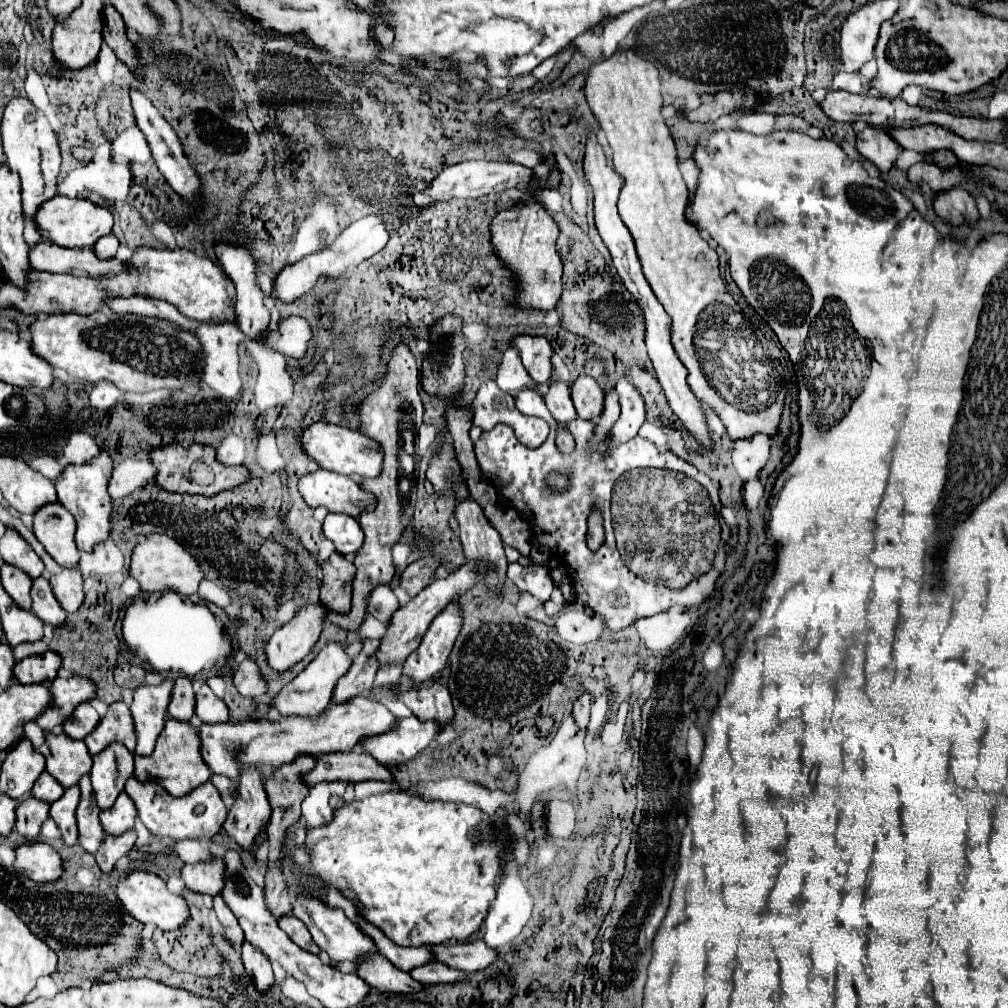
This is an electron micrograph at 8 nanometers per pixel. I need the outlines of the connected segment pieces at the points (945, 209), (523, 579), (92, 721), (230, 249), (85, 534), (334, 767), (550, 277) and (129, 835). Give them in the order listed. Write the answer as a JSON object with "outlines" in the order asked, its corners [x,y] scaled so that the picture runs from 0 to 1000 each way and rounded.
{"outlines":[[[[953,185],[945,188],[938,188],[934,192],[926,194],[926,206],[930,214],[938,216],[945,224],[951,224],[955,220],[965,222],[971,216],[971,208],[967,204],[967,196]]],[[[509,558],[503,562],[503,573],[507,573],[517,587],[525,587],[537,597],[545,595],[549,587],[547,569],[541,562],[535,562],[535,560],[517,562],[515,558]]],[[[84,696],[84,698],[76,700],[76,704],[68,712],[68,716],[63,718],[63,724],[70,732],[82,734],[86,728],[92,726],[92,722],[98,718],[98,714],[100,714],[100,710],[96,708],[96,704],[88,696]]],[[[215,238],[213,240],[213,250],[215,250],[215,256],[217,256],[219,264],[231,276],[231,282],[235,286],[235,300],[233,300],[233,306],[235,306],[235,321],[237,321],[239,329],[247,337],[253,337],[267,323],[267,308],[263,304],[263,290],[255,282],[255,272],[257,272],[255,260],[253,260],[253,256],[249,254],[249,250],[245,246],[233,244],[233,242],[225,240],[225,238]]],[[[104,446],[98,448],[96,454],[88,460],[80,462],[66,462],[59,476],[55,478],[59,498],[72,510],[76,518],[76,528],[74,528],[74,540],[80,548],[92,548],[92,544],[108,534],[110,528],[110,492],[106,488],[106,480],[112,468],[112,458]]],[[[330,746],[330,748],[316,748],[313,752],[311,764],[299,768],[299,776],[305,780],[313,780],[316,776],[332,776],[344,774],[348,778],[360,774],[380,774],[388,776],[388,766],[376,758],[366,748],[354,746]]],[[[529,194],[519,196],[509,206],[495,208],[485,222],[487,244],[499,264],[509,272],[513,290],[531,290],[531,294],[513,294],[513,306],[531,306],[531,308],[549,308],[559,290],[559,258],[551,248],[555,234],[553,220],[543,212],[535,198]]],[[[128,823],[128,825],[120,827],[120,829],[104,829],[100,841],[94,847],[94,853],[96,853],[98,861],[100,861],[100,865],[108,867],[114,861],[116,853],[120,849],[128,847],[128,843],[132,841],[134,833],[136,833],[134,823]]]]}

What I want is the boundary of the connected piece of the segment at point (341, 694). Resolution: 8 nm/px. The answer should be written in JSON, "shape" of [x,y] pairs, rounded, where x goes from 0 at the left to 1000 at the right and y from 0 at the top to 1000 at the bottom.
{"shape":[[[362,635],[360,637],[358,649],[354,653],[350,653],[350,659],[348,659],[346,667],[332,681],[330,698],[342,696],[344,692],[354,690],[360,685],[368,685],[370,683],[372,669],[374,669],[376,661],[378,661],[374,651],[372,651],[372,647],[376,643],[376,637],[378,635]]]}

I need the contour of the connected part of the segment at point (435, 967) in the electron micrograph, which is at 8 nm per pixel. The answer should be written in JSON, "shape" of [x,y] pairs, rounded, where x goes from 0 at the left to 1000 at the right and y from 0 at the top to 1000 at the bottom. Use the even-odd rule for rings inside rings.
{"shape":[[[426,954],[422,958],[414,958],[406,966],[410,972],[418,976],[447,976],[447,974],[457,974],[459,970],[463,970],[461,964],[449,962],[441,958],[439,954]]]}

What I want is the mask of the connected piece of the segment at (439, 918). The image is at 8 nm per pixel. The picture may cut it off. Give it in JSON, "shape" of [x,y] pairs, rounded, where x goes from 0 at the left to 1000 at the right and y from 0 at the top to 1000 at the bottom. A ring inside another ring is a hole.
{"shape":[[[404,786],[372,788],[338,800],[332,804],[328,817],[305,825],[303,839],[307,839],[309,863],[299,863],[318,869],[324,879],[348,883],[350,891],[358,895],[358,907],[396,938],[438,937],[447,931],[461,933],[475,923],[485,897],[491,893],[491,871],[499,861],[495,847],[501,839],[513,833],[531,835],[543,829],[543,812],[537,808],[535,798],[531,802],[535,808],[527,808],[525,813],[505,808],[503,813],[487,817],[479,804],[465,798],[424,794]]]}

